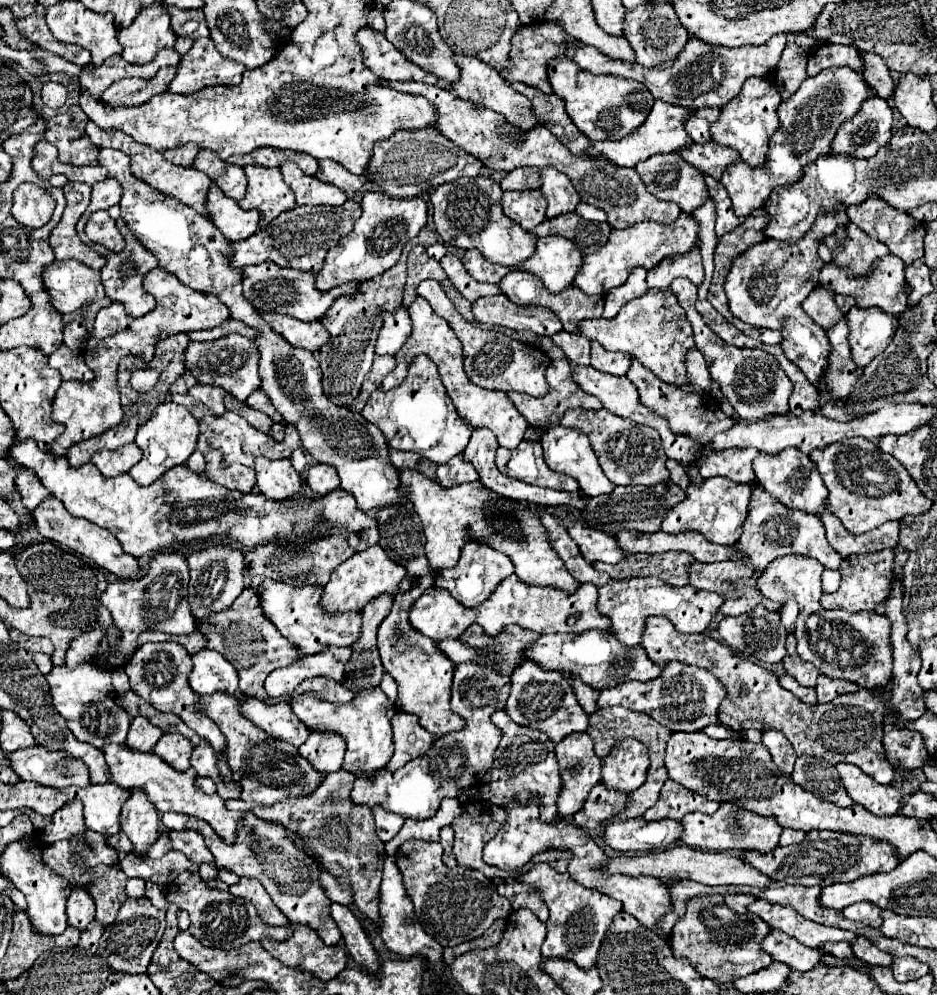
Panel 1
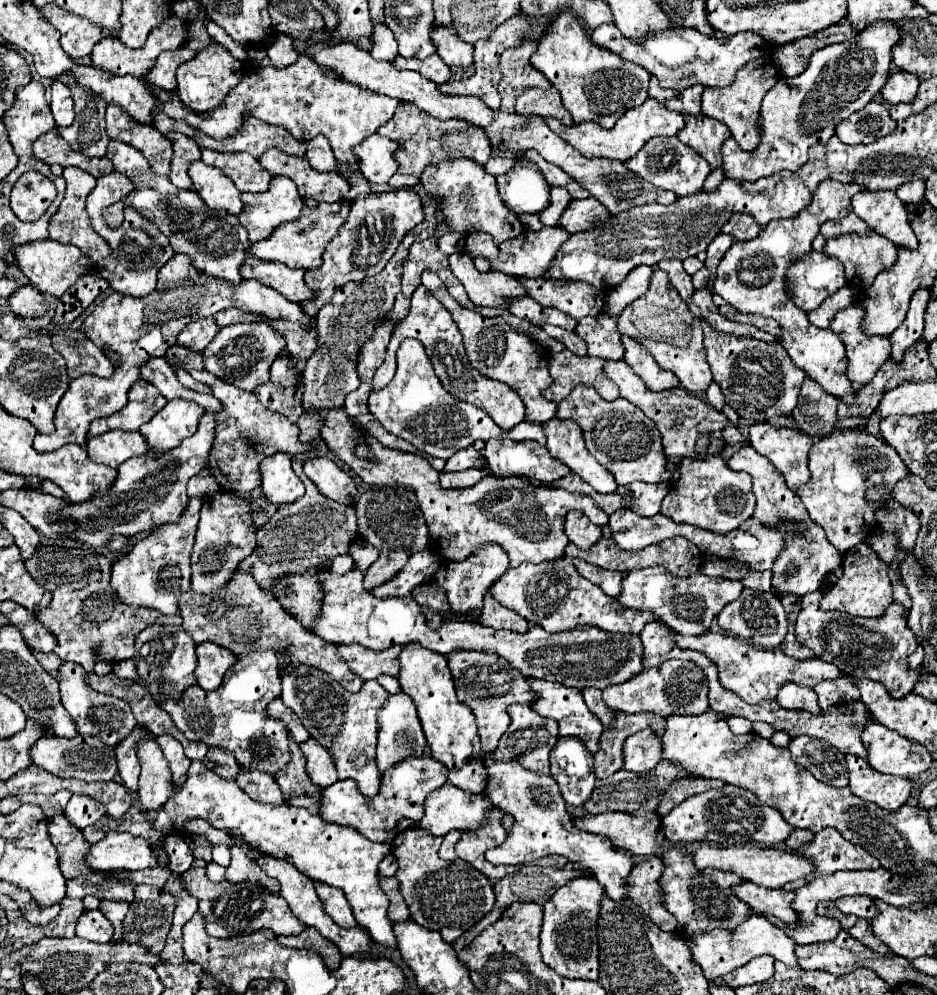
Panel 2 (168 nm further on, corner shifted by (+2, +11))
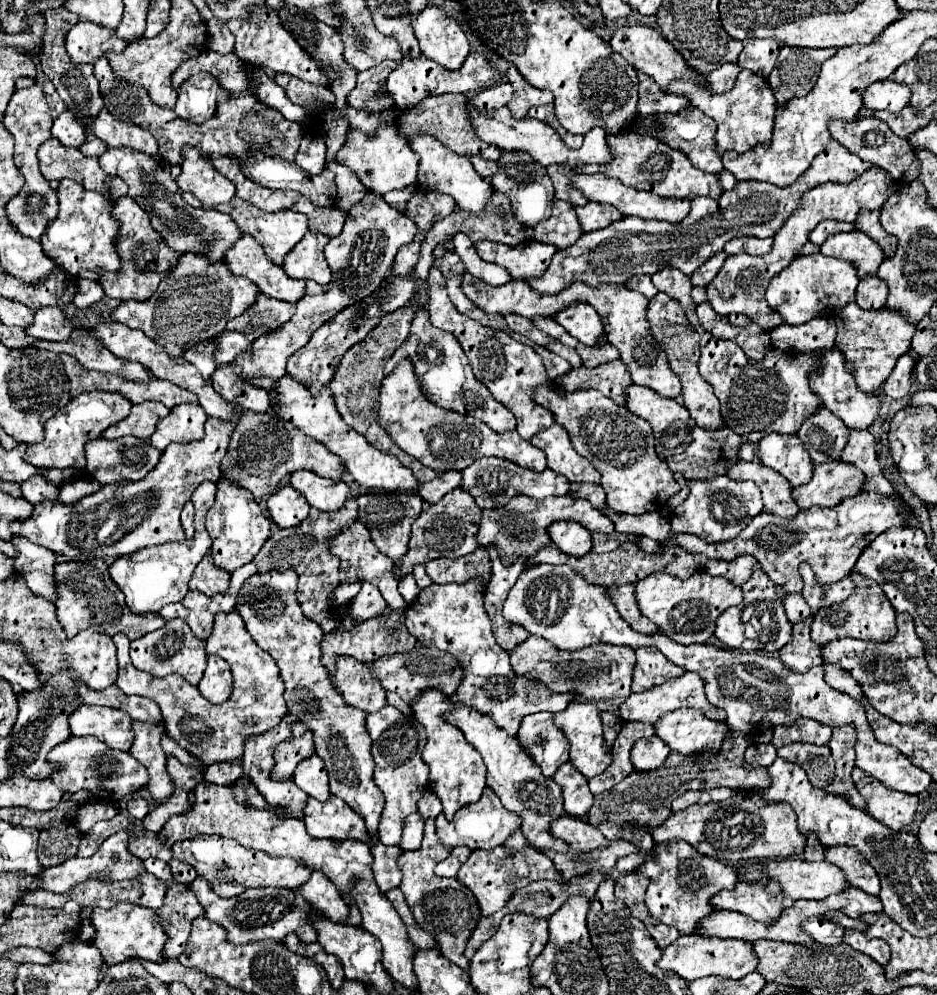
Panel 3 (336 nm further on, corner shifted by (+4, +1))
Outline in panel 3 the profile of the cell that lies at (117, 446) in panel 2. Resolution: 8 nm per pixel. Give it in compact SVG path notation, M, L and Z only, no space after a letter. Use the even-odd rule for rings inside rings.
M119 437L119 439L93 439L85 445L87 451L87 471L101 483L101 485L111 485L111 483L123 483L123 481L141 481L153 467L157 467L161 459L161 451L151 447L149 441L139 439L139 437Z

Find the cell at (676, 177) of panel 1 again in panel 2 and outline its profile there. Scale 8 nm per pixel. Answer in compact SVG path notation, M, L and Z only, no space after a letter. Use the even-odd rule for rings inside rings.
M653 137L645 143L645 147L629 161L625 161L627 169L641 175L647 183L673 191L677 195L695 195L703 189L703 181L711 173L709 163L691 147L681 143L677 137Z

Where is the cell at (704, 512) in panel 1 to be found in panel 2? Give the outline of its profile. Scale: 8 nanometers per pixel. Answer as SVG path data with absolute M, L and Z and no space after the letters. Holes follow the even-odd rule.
M707 457L703 461L683 459L681 479L665 495L661 513L671 517L675 523L689 523L713 533L735 531L743 521L747 521L755 509L755 497L751 493L751 477L747 473L737 473L727 469L721 457Z

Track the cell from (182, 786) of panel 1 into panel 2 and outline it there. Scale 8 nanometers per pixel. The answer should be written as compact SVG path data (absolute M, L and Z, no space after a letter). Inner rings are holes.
M191 761L187 781L173 787L173 795L157 815L155 829L163 831L165 835L173 835L187 819L195 817L209 821L215 829L239 829L249 845L255 845L275 857L287 855L291 857L293 865L313 881L341 889L353 907L357 923L365 927L377 943L385 947L397 945L391 927L393 923L387 919L387 897L377 885L377 865L389 853L389 843L373 843L359 831L343 825L331 825L319 815L311 815L307 809L299 809L287 803L279 807L263 805L247 797L247 793L243 793L235 781L217 777L201 761Z

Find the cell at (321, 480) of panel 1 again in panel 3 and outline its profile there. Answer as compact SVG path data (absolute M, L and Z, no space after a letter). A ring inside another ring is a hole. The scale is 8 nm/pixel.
M297 471L291 475L289 485L297 489L311 507L321 511L337 511L343 507L349 487L341 481L319 477L311 471Z

